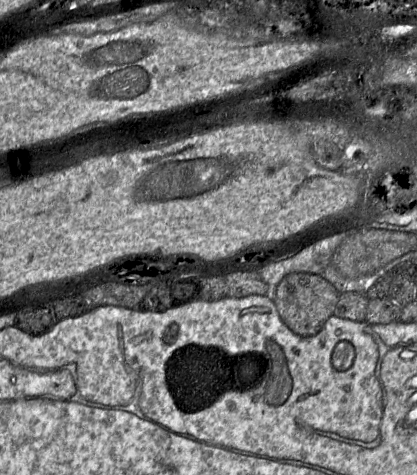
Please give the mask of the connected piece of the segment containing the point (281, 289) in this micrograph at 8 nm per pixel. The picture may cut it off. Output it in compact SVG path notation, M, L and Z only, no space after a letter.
M293 272L286 275L274 290L273 302L283 323L299 336L314 336L334 315L340 293L320 275Z

